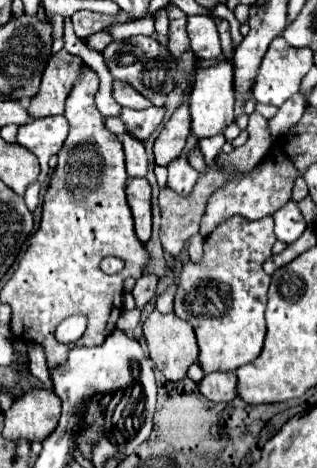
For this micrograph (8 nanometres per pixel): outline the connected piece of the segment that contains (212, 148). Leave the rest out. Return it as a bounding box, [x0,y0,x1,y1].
[199,134,226,166]

